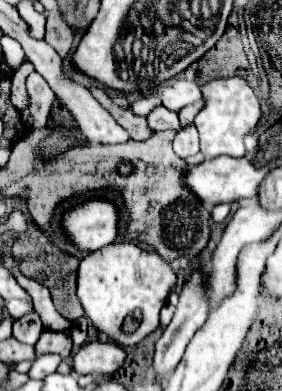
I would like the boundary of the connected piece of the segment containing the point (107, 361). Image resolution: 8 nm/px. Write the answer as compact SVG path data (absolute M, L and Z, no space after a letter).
M92 341L82 345L76 353L72 353L72 371L76 375L114 375L124 363L124 349L116 343Z

